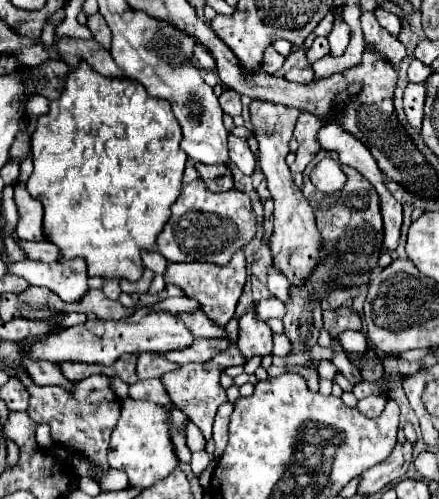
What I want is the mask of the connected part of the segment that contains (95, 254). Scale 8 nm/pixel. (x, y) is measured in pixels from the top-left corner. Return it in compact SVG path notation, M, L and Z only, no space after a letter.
M80 61L80 65L76 69L70 69L64 81L64 89L60 93L58 99L50 101L50 109L48 113L38 117L38 127L32 135L32 163L34 163L34 171L28 179L28 193L36 199L42 201L44 205L44 233L48 235L48 239L52 243L56 243L62 251L62 261L64 259L74 259L74 257L84 257L86 265L88 265L88 275L98 275L98 277L120 277L120 279L130 279L136 281L142 271L142 259L140 259L140 247L152 249L156 243L158 233L162 231L164 223L170 217L170 205L178 199L180 191L182 191L182 173L184 173L184 165L188 155L184 155L182 147L180 147L180 125L176 123L176 117L172 115L170 103L166 99L156 99L150 97L144 89L144 85L136 85L136 93L128 99L124 95L124 89L128 87L128 79L120 79L120 77L104 77L98 71L92 71L92 67L88 67L88 63Z

